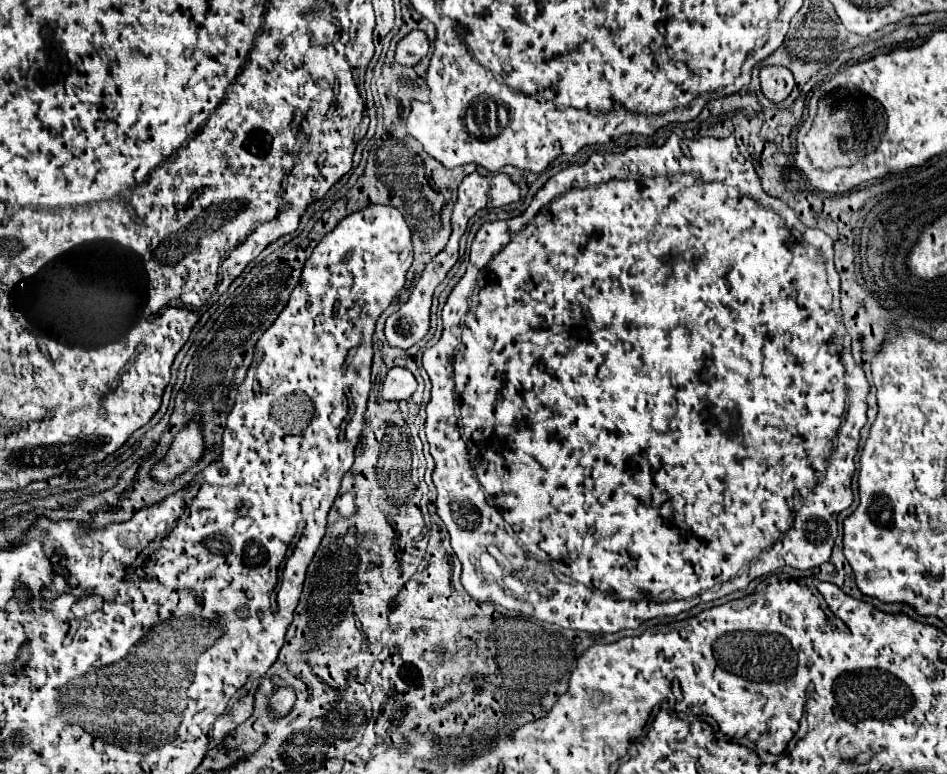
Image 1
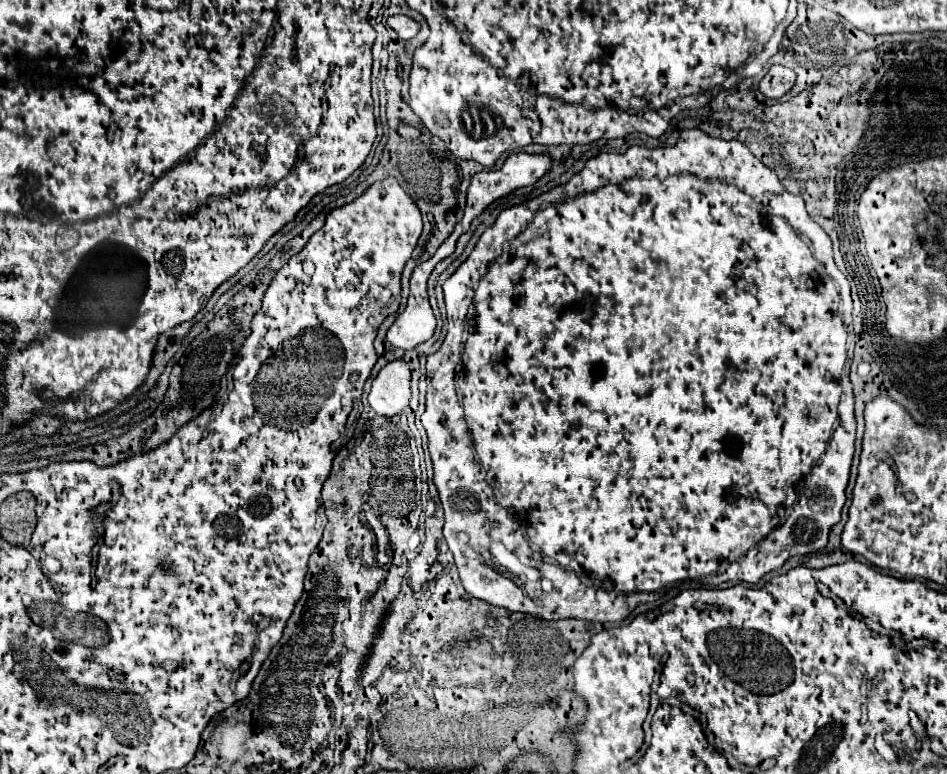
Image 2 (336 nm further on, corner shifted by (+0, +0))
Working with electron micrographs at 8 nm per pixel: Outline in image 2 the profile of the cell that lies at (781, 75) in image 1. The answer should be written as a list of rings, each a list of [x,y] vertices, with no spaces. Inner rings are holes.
[[[772,66],[760,80],[760,92],[766,98],[782,98],[796,82],[796,74],[784,66]]]

